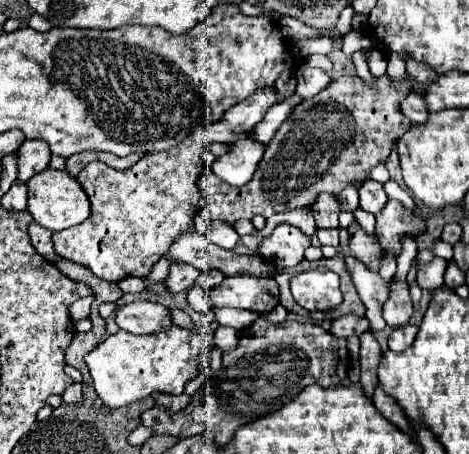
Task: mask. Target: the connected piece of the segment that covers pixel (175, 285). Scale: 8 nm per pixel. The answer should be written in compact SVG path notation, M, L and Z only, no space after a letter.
M173 264L169 276L165 278L165 284L167 284L169 292L183 292L195 284L199 274L201 274L201 270L191 264Z

